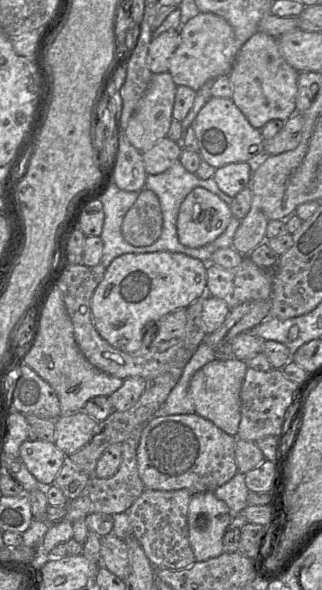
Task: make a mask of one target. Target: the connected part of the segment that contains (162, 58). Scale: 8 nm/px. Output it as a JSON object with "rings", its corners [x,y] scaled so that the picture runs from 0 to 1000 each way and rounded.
{"rings":[[[531,49],[475,64],[457,90],[457,110],[472,124],[525,120],[528,100],[559,75],[559,58]]]}

